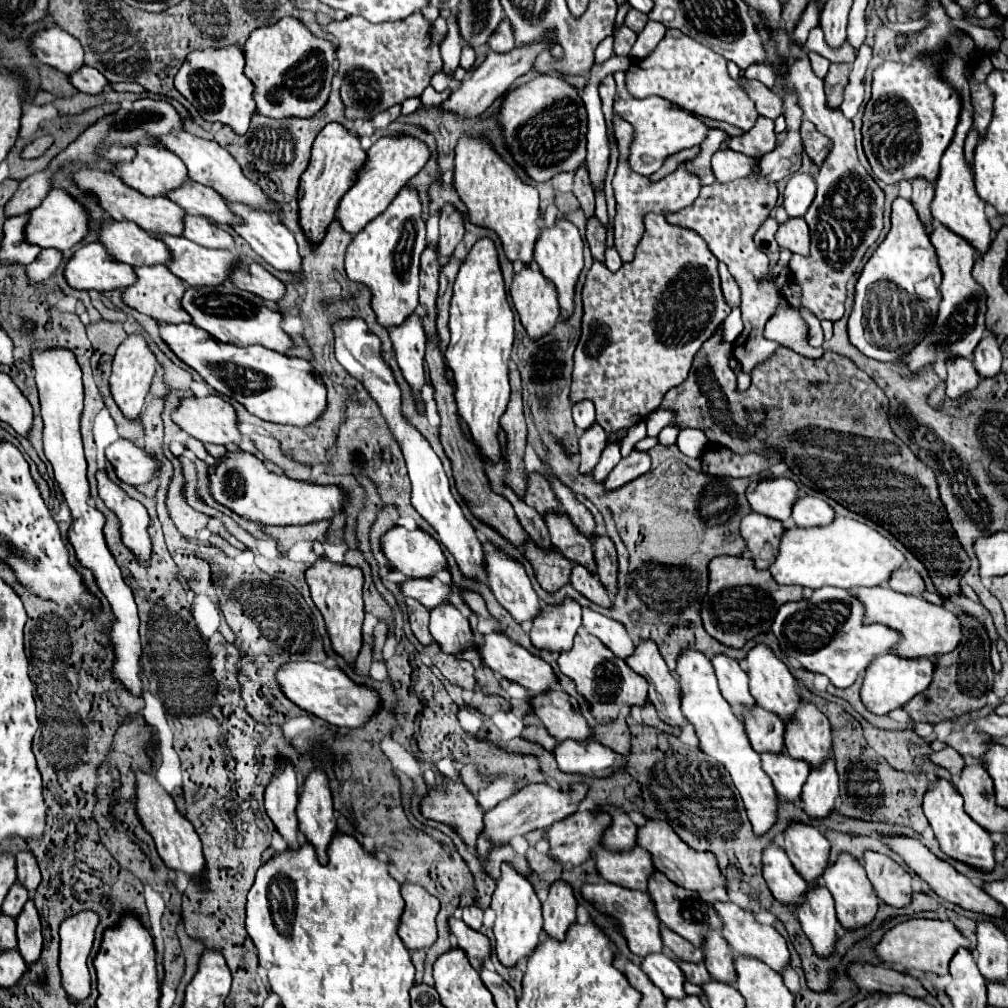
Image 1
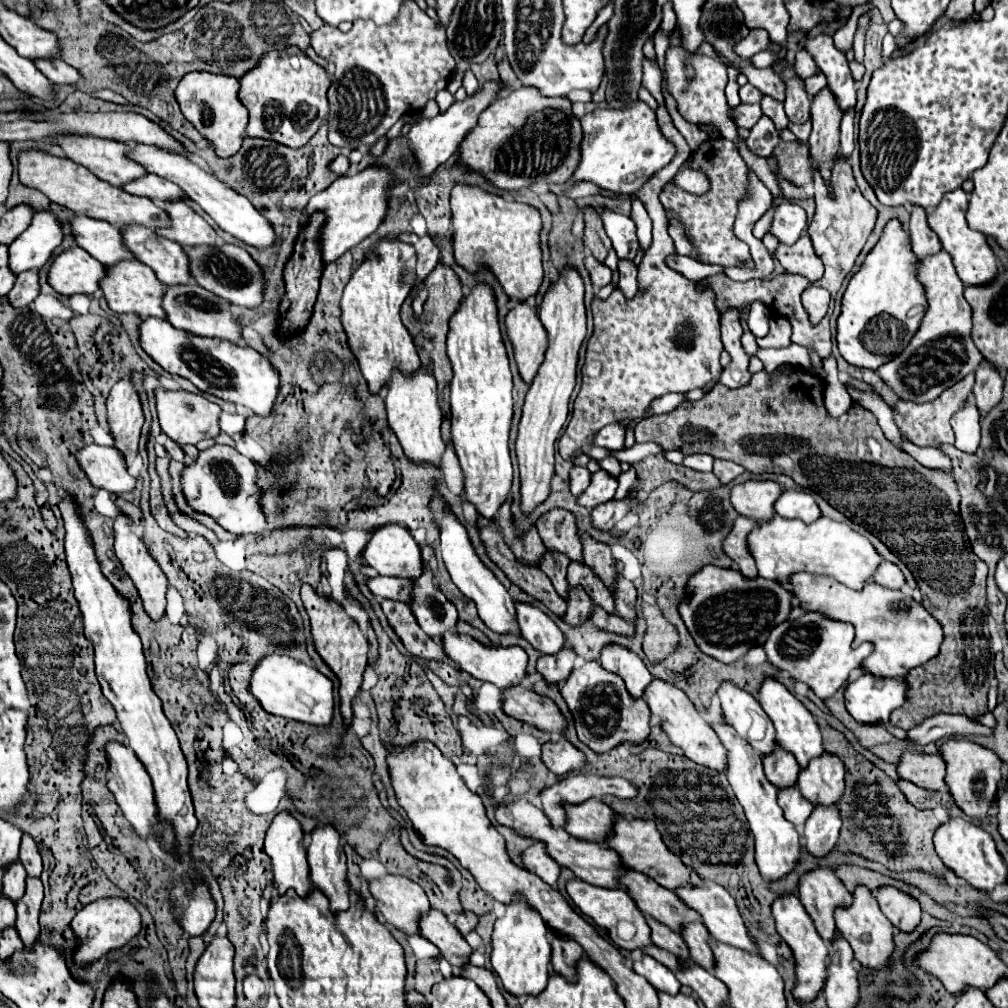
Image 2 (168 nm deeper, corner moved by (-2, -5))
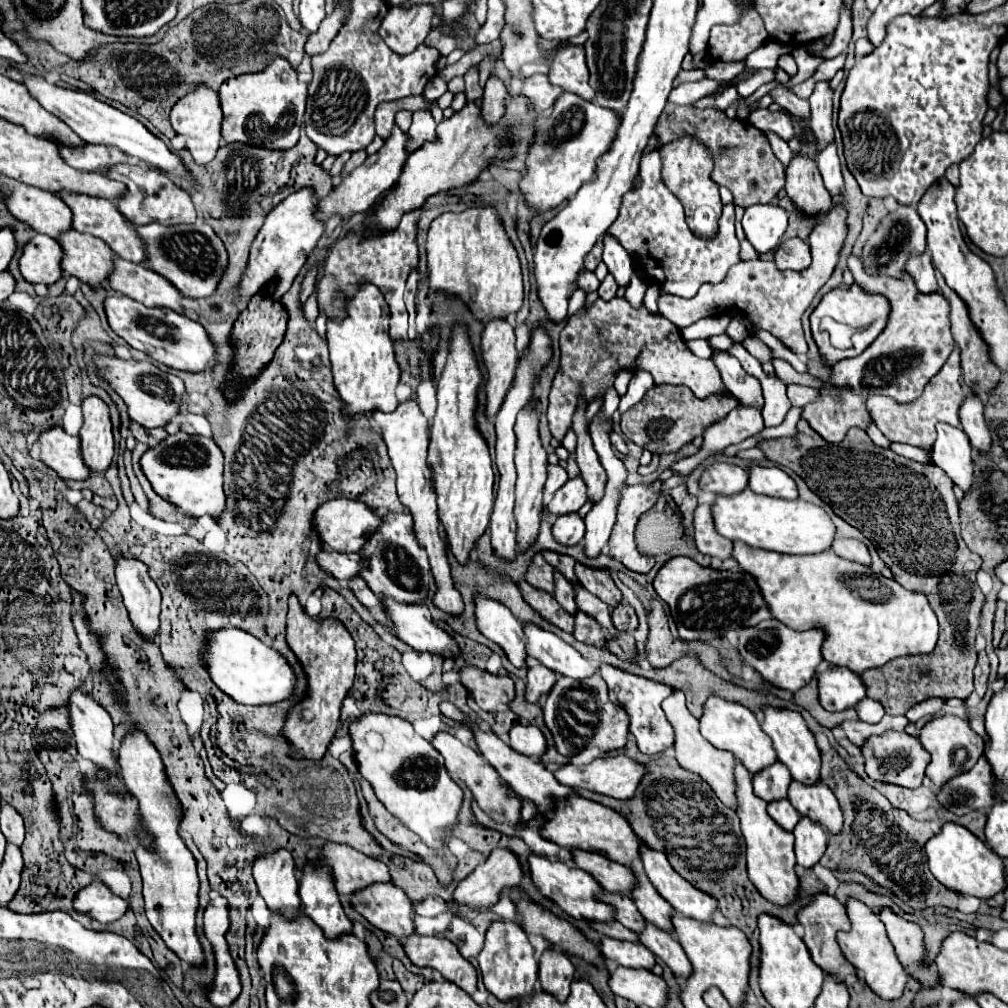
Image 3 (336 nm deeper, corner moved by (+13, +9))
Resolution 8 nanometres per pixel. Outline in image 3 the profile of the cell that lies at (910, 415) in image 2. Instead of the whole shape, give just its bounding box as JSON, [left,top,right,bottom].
[867,354,965,450]

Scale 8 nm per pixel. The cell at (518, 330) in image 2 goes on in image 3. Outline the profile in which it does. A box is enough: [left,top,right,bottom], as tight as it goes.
[481,320,517,418]

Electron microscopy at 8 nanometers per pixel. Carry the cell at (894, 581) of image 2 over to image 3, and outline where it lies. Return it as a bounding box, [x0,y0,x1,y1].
[831,538,871,566]

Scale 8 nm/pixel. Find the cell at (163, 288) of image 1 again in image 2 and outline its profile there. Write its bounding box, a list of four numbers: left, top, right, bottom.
[100,260,166,320]

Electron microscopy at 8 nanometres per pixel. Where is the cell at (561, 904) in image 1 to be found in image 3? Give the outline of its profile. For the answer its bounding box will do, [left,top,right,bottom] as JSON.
[539,948,573,1002]

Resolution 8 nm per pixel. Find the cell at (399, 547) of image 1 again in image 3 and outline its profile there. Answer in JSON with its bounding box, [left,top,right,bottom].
[313,498,381,552]

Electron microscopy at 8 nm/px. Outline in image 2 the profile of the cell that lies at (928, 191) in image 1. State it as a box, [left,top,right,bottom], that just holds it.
[908,206,942,260]

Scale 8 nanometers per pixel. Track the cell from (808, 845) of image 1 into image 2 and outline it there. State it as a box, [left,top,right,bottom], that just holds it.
[798,868,852,942]

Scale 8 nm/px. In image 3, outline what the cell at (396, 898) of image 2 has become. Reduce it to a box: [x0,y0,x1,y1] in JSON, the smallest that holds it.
[317,842,391,894]

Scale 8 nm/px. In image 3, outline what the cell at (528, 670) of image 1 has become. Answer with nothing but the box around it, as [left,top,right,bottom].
[381,598,459,656]

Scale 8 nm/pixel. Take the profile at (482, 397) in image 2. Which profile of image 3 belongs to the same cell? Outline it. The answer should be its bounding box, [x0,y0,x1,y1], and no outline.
[429,326,493,564]

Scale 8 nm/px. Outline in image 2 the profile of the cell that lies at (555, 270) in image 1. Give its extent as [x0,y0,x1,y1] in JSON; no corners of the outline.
[516,268,586,512]

